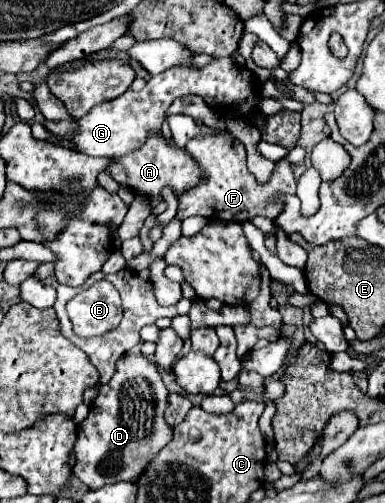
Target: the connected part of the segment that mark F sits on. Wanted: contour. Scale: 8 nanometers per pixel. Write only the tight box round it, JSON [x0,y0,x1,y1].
[177,131,297,223]

